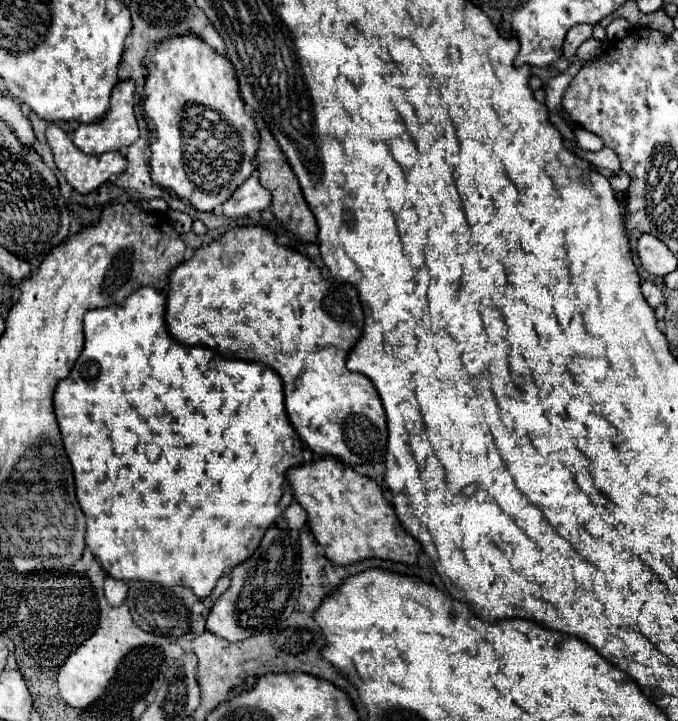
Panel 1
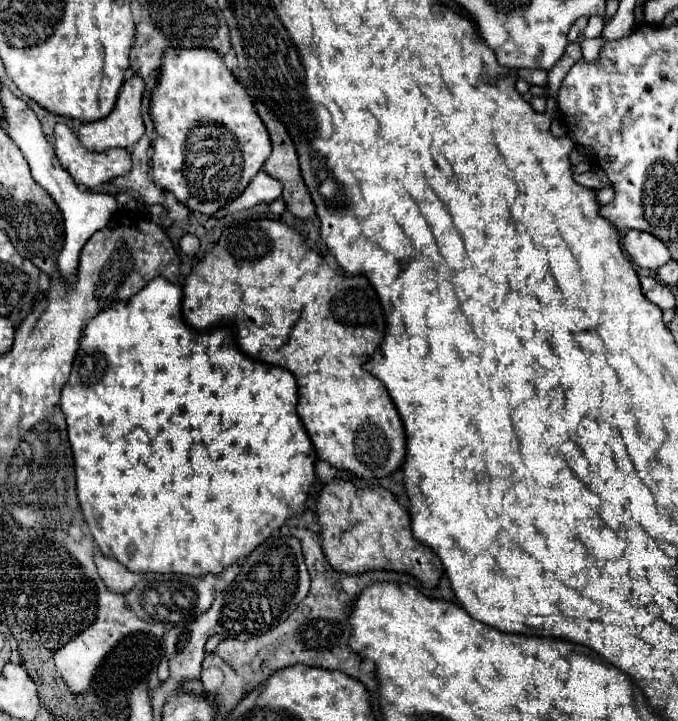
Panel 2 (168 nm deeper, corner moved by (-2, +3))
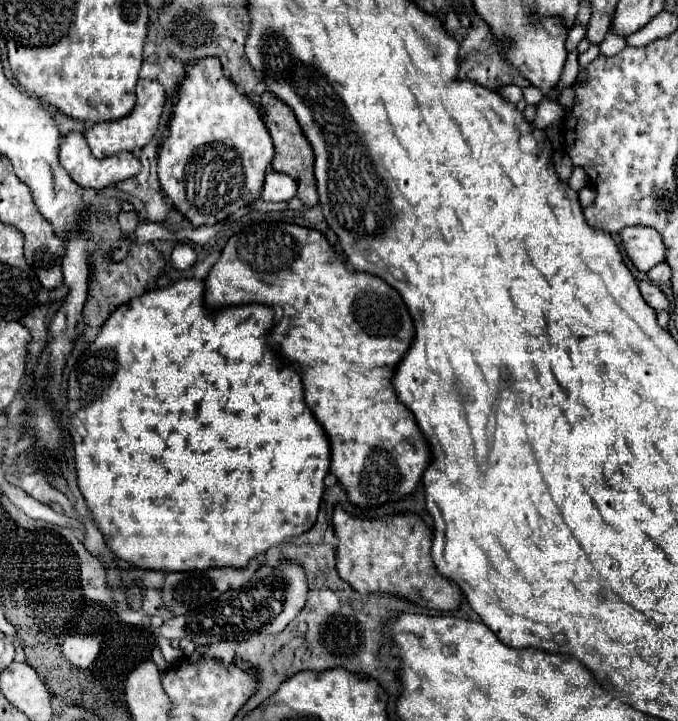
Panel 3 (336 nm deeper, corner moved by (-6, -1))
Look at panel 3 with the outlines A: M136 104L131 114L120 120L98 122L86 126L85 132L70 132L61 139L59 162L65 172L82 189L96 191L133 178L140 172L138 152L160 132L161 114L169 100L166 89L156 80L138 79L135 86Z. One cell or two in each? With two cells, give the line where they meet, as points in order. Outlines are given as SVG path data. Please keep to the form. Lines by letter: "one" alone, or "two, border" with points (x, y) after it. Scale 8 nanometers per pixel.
A: two, border (83, 132), (89, 150), (95, 157), (106, 157), (120, 150), (135, 153)

